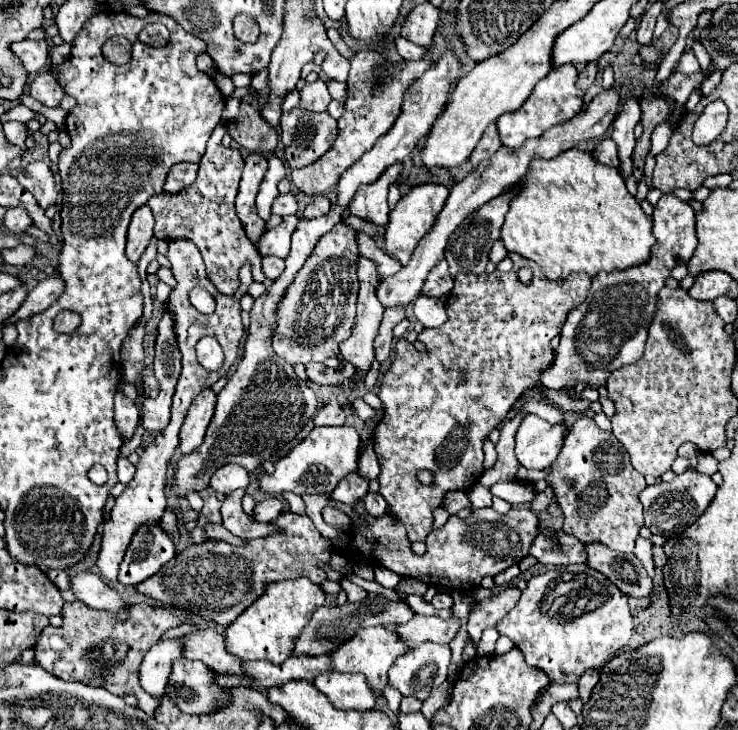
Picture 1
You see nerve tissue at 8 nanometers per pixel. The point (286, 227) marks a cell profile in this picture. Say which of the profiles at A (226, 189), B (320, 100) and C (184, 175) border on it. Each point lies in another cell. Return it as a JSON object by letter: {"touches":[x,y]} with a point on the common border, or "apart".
{"A":{"touches":[257,249]},"B":"apart","C":"apart"}

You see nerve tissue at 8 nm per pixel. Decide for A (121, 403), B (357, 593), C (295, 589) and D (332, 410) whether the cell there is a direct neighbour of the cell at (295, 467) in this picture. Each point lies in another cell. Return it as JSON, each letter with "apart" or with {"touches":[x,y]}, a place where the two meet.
{"A":"apart","B":"apart","C":"apart","D":{"touches":[329,426]}}

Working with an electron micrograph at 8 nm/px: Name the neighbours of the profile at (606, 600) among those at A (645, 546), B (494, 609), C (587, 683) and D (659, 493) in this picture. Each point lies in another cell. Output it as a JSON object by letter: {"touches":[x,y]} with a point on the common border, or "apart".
{"A":"apart","B":{"touches":[510,610]},"C":{"touches":[587,670]},"D":"apart"}

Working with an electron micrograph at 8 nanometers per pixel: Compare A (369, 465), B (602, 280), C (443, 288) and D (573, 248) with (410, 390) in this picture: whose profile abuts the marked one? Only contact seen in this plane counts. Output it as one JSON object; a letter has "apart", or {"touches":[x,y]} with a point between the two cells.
{"A":{"touches":[376,458]},"B":{"touches":[576,307]},"C":{"touches":[451,289]},"D":{"touches":[542,271]}}

